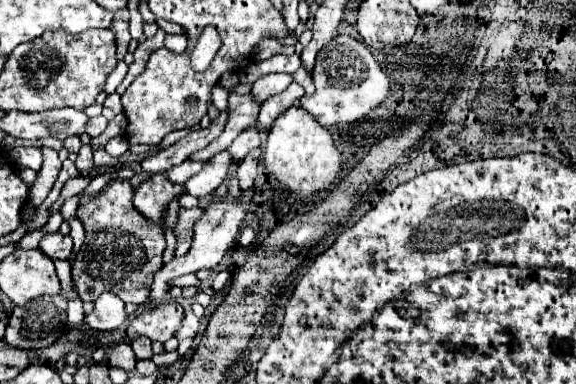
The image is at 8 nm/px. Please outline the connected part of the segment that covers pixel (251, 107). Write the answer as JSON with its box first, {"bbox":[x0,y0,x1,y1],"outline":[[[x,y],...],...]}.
{"bbox":[191,93,259,161],"outline":[[[253,93],[247,95],[233,95],[229,97],[229,119],[227,125],[223,129],[223,133],[211,141],[205,149],[197,151],[195,155],[191,155],[191,159],[199,159],[199,161],[207,161],[207,157],[211,157],[213,153],[225,151],[233,139],[237,137],[237,133],[241,129],[245,129],[245,125],[253,125],[257,121],[257,113],[259,113],[259,101],[253,97]]]}

